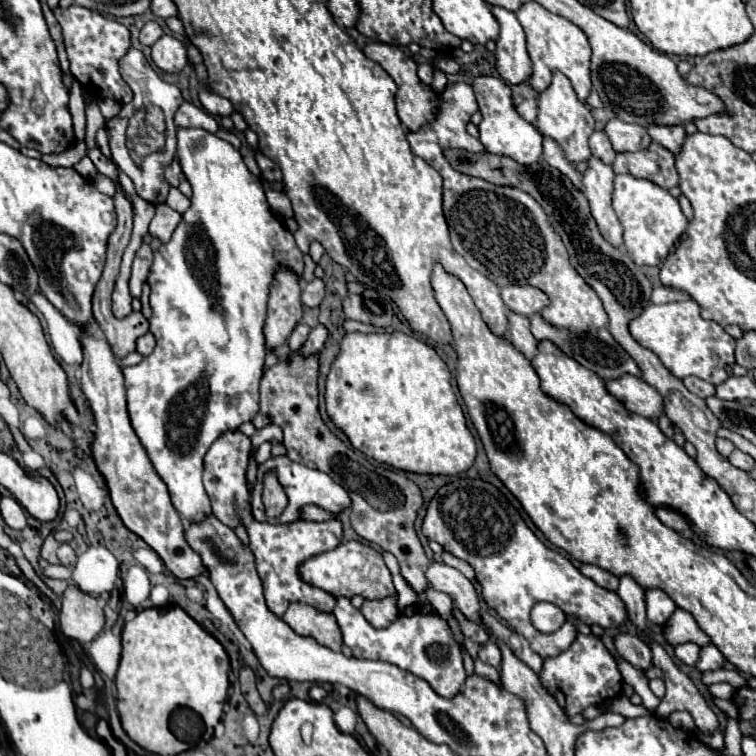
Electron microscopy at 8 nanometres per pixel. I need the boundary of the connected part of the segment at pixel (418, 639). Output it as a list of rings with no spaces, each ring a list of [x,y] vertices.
[[[338,597],[336,607],[332,609],[336,623],[340,627],[340,633],[344,637],[344,645],[348,645],[356,659],[372,659],[372,661],[386,661],[392,663],[420,679],[424,679],[440,697],[454,697],[464,679],[466,671],[462,665],[462,653],[458,643],[452,639],[448,623],[434,613],[414,613],[412,617],[400,615],[390,627],[386,629],[374,629],[360,609],[352,607],[350,599]]]

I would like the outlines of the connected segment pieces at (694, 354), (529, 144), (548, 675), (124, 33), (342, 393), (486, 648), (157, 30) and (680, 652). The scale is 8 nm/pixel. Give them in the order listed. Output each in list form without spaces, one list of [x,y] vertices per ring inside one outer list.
[[[696,301],[646,305],[642,313],[630,321],[630,335],[646,349],[654,351],[662,365],[678,379],[688,375],[700,377],[708,383],[722,383],[728,379],[726,365],[734,363],[736,341],[714,321],[704,321],[700,317],[700,307]]]
[[[480,75],[472,81],[472,89],[478,99],[478,107],[482,113],[482,121],[478,125],[478,139],[488,153],[510,157],[522,165],[532,165],[542,157],[542,133],[528,121],[524,121],[512,103],[510,85],[504,83],[500,77]]]
[[[578,633],[576,641],[570,645],[566,653],[560,653],[544,661],[538,679],[546,687],[546,691],[556,699],[556,703],[566,711],[568,719],[582,713],[590,705],[600,705],[606,699],[618,697],[618,683],[622,685],[622,675],[616,667],[612,653],[602,645],[602,641],[596,635],[582,633]]]
[[[70,5],[68,9],[56,7],[54,15],[62,27],[62,37],[64,37],[64,45],[66,45],[66,53],[68,53],[68,61],[70,61],[70,71],[78,79],[78,83],[84,87],[84,91],[96,99],[110,97],[110,99],[118,101],[120,105],[130,103],[132,91],[118,71],[118,61],[130,49],[128,29],[122,23],[112,21],[110,17],[104,17],[96,11],[84,9],[80,5]]]
[[[346,333],[340,353],[326,377],[326,413],[364,455],[410,473],[456,475],[468,471],[476,459],[476,443],[466,427],[462,407],[450,385],[450,371],[438,353],[406,333]]]
[[[488,641],[484,645],[480,645],[480,651],[478,651],[478,659],[492,665],[492,667],[500,667],[500,661],[502,661],[502,655],[500,655],[500,649],[494,641]]]
[[[150,21],[150,23],[146,23],[146,25],[142,27],[142,31],[140,31],[140,43],[146,45],[146,47],[150,47],[150,45],[154,45],[162,35],[164,35],[164,29],[162,29],[156,21]]]
[[[684,643],[684,645],[674,647],[674,655],[686,665],[692,665],[698,661],[698,651],[700,651],[700,647],[696,643]]]

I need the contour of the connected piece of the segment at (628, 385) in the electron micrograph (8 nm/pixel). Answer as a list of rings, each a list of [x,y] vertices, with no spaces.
[[[622,375],[618,379],[610,379],[606,381],[606,391],[636,415],[642,415],[646,419],[658,419],[662,415],[660,393],[640,377]]]

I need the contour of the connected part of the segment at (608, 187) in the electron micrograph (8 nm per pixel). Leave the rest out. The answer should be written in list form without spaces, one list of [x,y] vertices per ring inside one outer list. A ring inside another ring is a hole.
[[[592,157],[584,173],[584,195],[590,203],[592,217],[596,219],[602,235],[606,235],[606,239],[610,239],[614,247],[624,247],[622,225],[612,209],[612,181],[614,181],[612,167]]]

